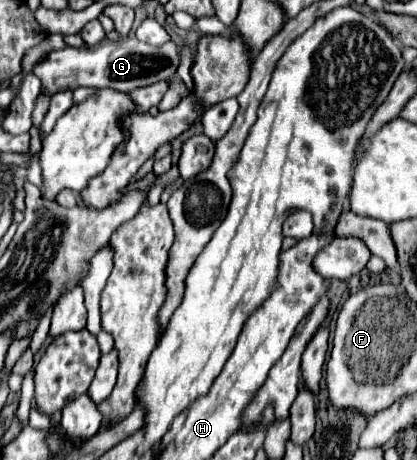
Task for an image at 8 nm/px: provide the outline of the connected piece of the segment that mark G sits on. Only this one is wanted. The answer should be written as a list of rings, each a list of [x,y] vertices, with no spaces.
[[[126,37],[120,41],[108,41],[104,39],[96,47],[86,49],[74,49],[64,47],[60,51],[48,53],[44,59],[40,59],[32,73],[42,81],[42,87],[46,89],[46,97],[52,97],[66,89],[78,89],[78,87],[112,87],[116,91],[130,91],[134,87],[152,85],[158,81],[170,79],[170,75],[176,75],[176,69],[180,65],[180,57],[176,51],[176,45],[170,41],[162,47],[150,47],[136,37]]]

